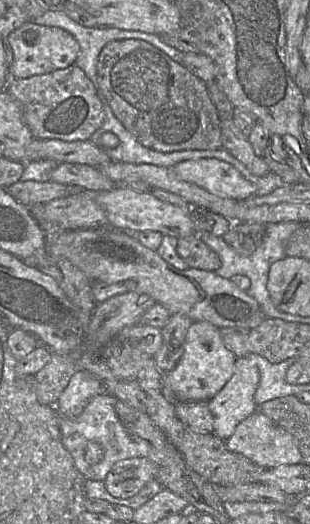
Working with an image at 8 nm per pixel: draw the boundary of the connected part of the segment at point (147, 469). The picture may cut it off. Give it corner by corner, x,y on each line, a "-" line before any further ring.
128,458
118,461
104,483
108,493
121,499
133,497
155,479
155,466
148,458

